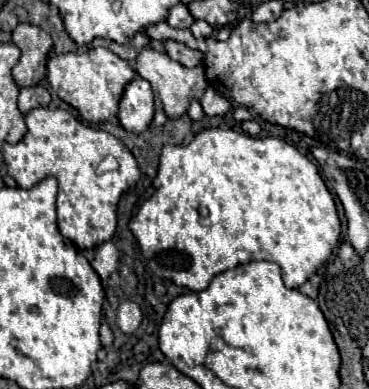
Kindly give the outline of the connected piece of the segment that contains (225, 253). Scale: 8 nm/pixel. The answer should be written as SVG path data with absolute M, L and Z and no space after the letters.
M204 129L186 147L182 147L182 145L166 145L162 149L158 175L154 178L152 187L155 188L152 191L152 196L139 200L129 227L132 229L135 238L138 239L138 243L140 243L140 249L144 259L146 259L146 263L148 263L148 267L158 277L170 279L176 285L188 287L192 291L202 291L202 289L206 289L210 285L214 275L218 275L222 271L228 271L228 269L234 269L238 265L256 261L256 259L268 259L268 261L278 263L280 269L282 269L284 285L290 287L290 289L298 289L304 281L308 281L310 275L314 275L318 271L320 265L324 265L330 259L332 251L336 249L336 245L340 241L342 227L340 227L340 219L338 219L338 213L336 213L336 205L334 205L334 199L332 199L326 183L322 181L322 177L320 177L320 173L316 169L316 165L307 155L300 153L297 148L292 147L290 143L279 137L264 137L261 139L250 137L246 133L236 133L232 129L228 129L228 131Z

